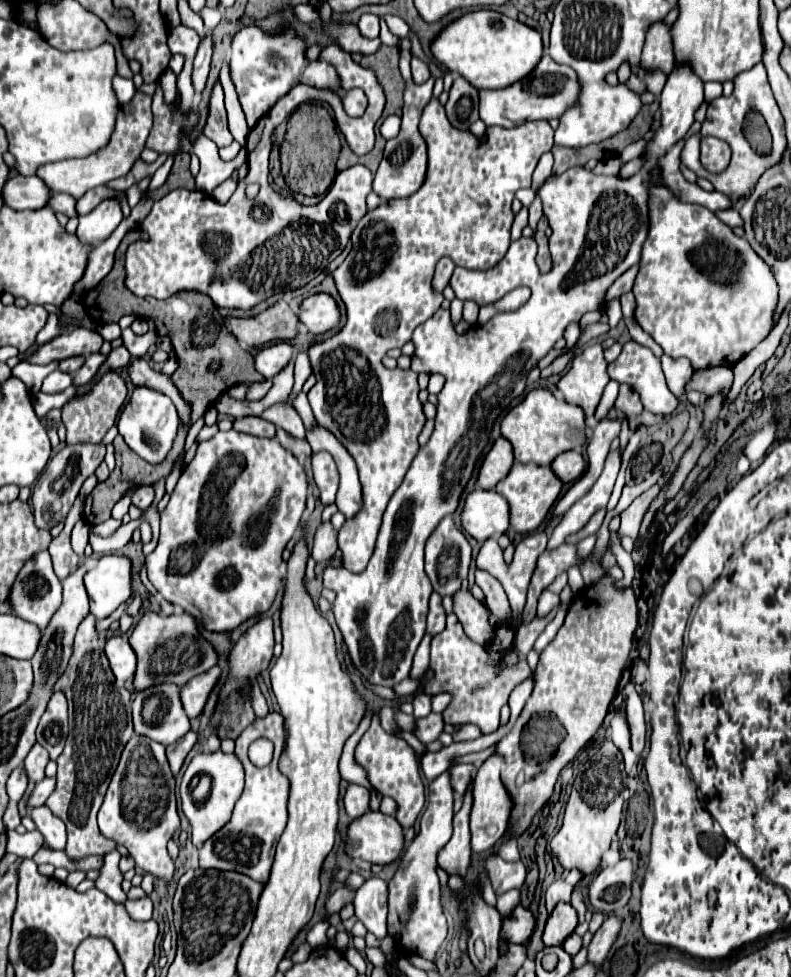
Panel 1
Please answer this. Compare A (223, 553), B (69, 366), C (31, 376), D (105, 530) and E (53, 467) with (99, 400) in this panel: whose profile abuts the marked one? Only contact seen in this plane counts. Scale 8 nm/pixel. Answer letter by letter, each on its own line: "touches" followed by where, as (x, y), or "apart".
A: apart
B: apart
C: apart
D: apart
E: touches (93, 444)

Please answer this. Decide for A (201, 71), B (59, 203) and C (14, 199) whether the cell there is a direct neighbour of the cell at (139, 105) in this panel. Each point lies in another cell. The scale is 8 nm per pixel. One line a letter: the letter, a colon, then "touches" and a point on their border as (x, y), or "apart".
A: apart
B: touches (66, 193)
C: touches (45, 183)

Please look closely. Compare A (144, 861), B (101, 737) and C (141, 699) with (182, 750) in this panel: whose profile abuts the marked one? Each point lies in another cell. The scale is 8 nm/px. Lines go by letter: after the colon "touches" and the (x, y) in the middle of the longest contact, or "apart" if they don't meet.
A: touches (168, 762)
B: apart
C: touches (178, 740)

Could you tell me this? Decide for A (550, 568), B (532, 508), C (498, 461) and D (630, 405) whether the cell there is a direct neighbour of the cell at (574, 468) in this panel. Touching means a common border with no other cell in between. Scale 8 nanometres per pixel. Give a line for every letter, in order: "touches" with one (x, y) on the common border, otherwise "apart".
A: apart
B: touches (557, 475)
C: apart
D: apart

